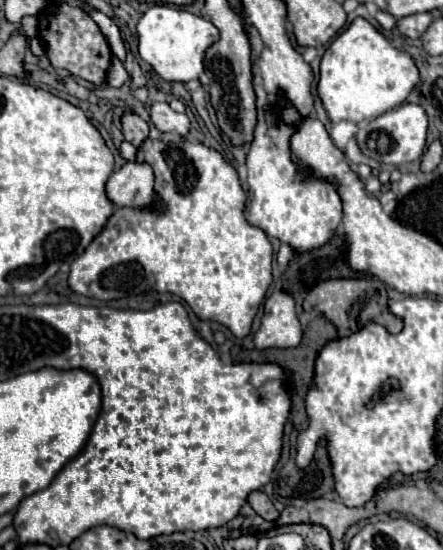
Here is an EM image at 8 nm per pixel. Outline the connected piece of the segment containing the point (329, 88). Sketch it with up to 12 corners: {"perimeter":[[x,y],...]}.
{"perimeter":[[355,18],[321,58],[329,120],[401,106],[419,82],[411,54]]}

